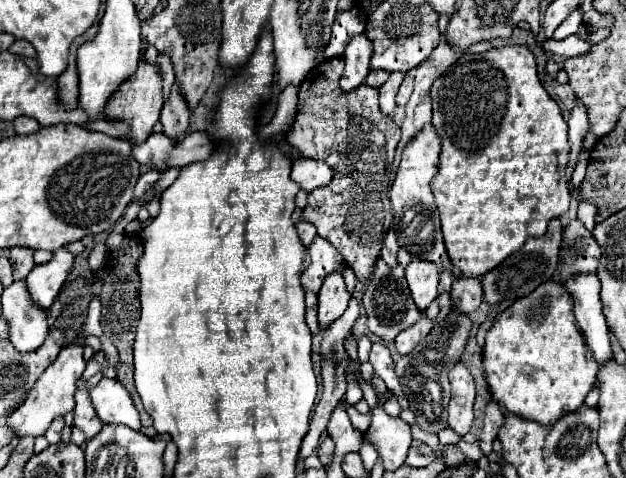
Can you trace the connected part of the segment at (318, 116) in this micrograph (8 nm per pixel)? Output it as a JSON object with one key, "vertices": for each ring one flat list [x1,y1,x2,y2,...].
{"vertices":[[329,58,323,60,319,66,315,66,305,82,299,86,299,108,297,108,297,118,287,132,287,142,297,148,303,156,307,158,319,158,327,162,335,178,323,186,315,188,309,198,307,206,301,210,301,220,311,222,317,228,317,234,333,242,341,254,347,258,349,266,353,268,357,280,367,282,369,276,375,270,375,262,379,258,383,240,393,226,393,214,391,214,391,202,389,202,389,188,391,188,391,164,393,164,393,154,399,144,401,128,385,114,379,110,379,90,369,88,367,84,357,86,353,92,343,92,339,86,339,78,343,74,343,58]]}

